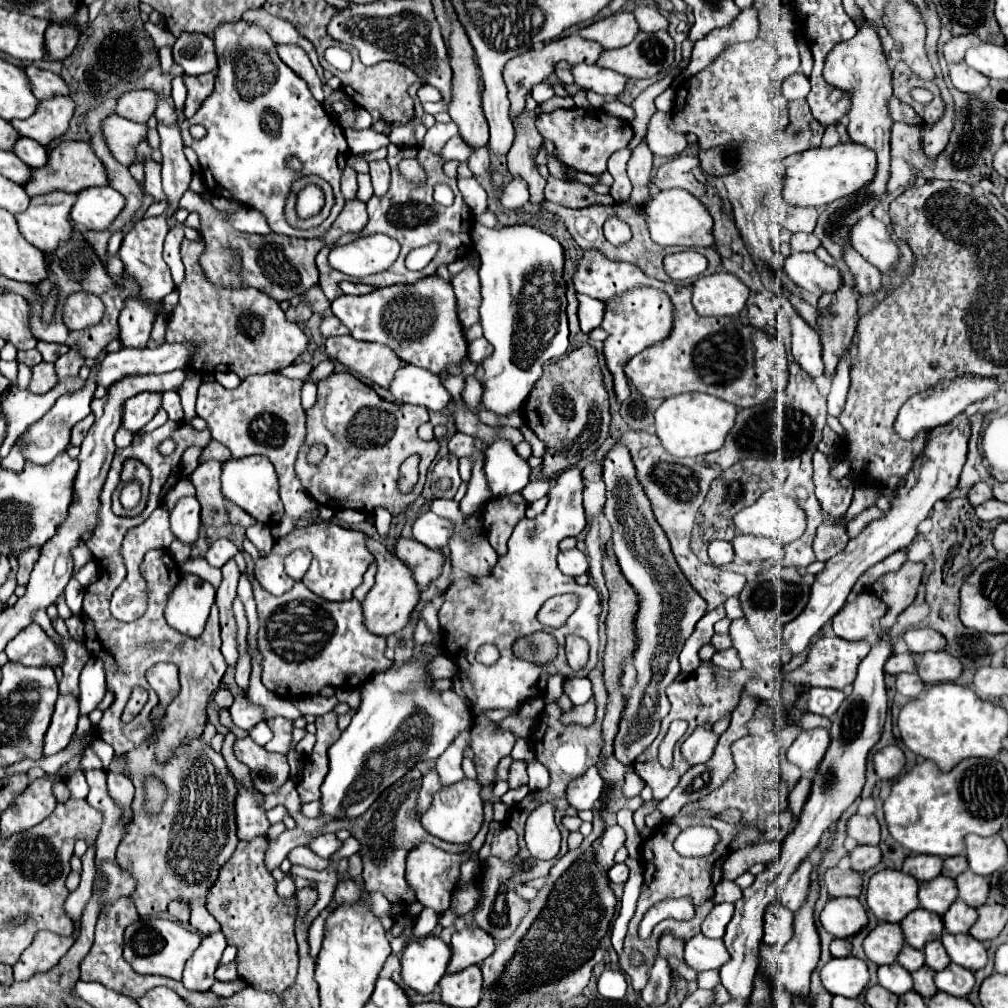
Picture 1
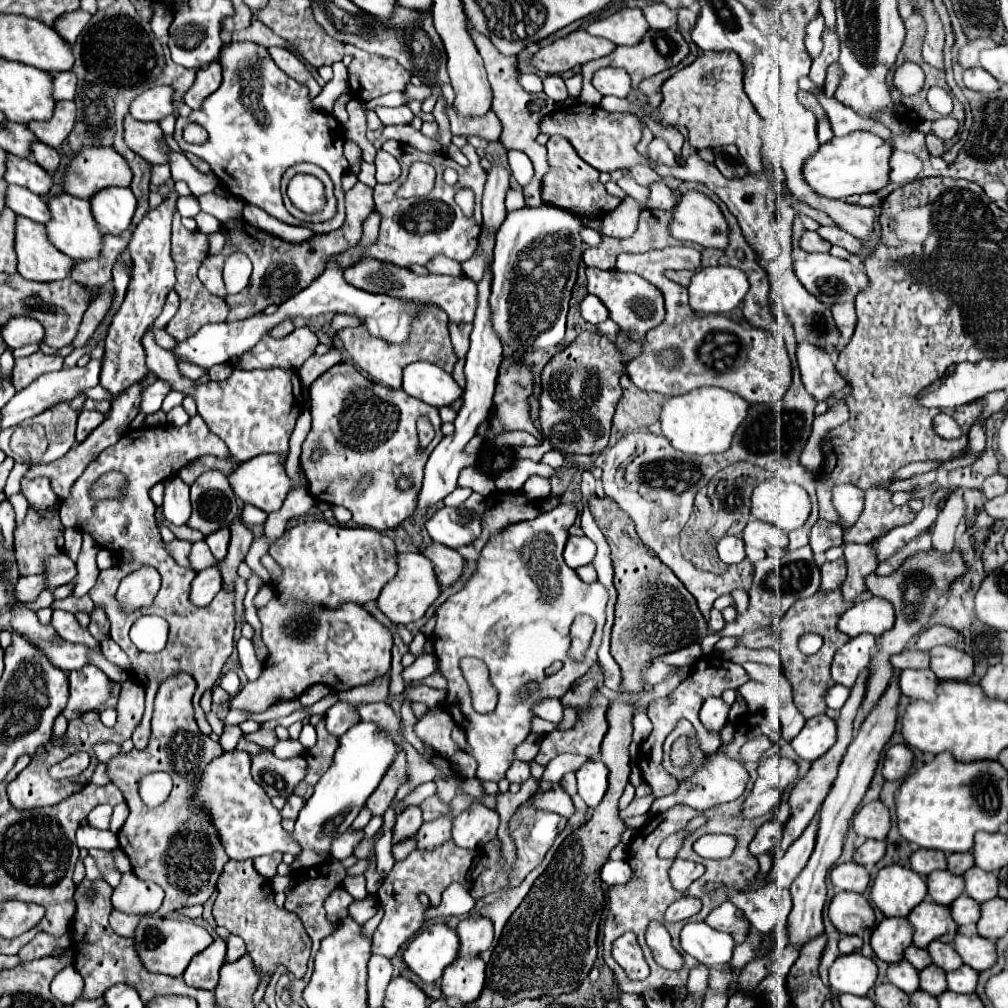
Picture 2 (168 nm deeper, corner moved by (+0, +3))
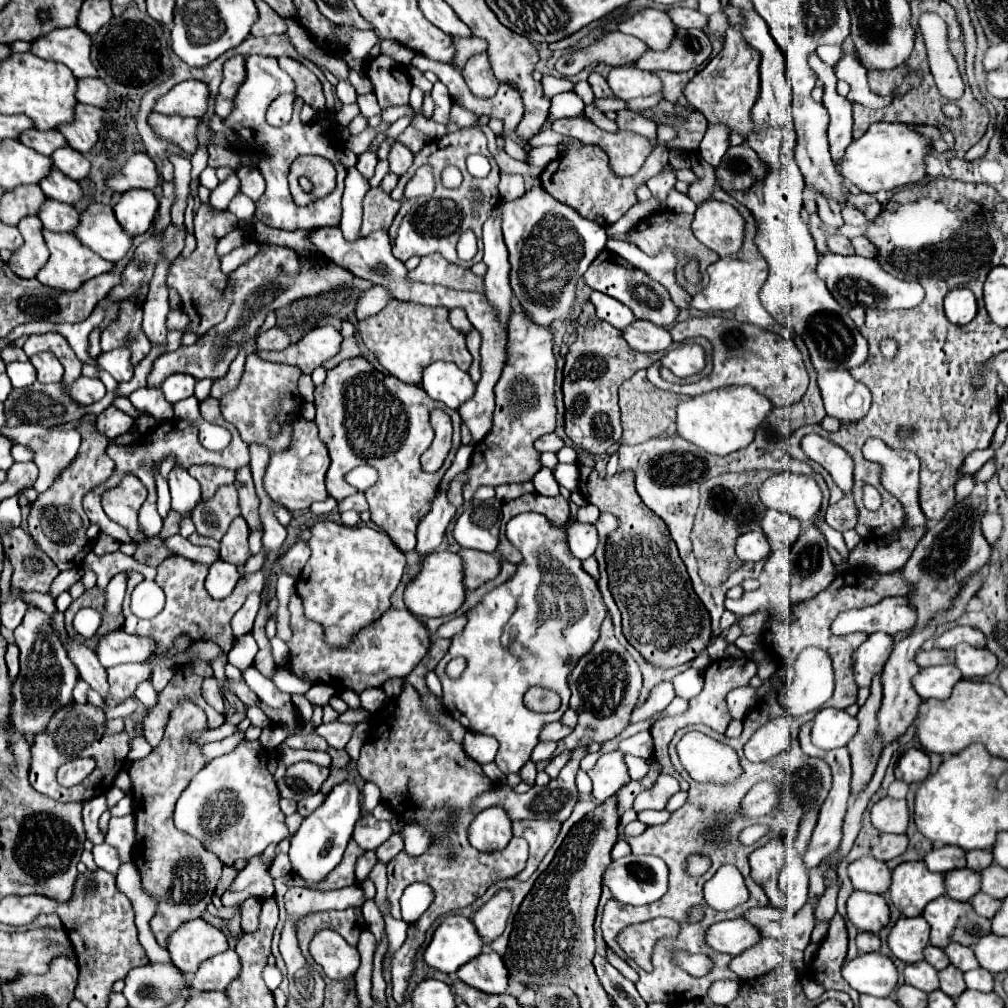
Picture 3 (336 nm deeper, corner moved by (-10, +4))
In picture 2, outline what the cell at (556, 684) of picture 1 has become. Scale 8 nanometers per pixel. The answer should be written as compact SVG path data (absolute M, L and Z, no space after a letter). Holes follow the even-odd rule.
M543 699L543 701L537 701L533 705L533 713L541 719L547 719L547 721L555 721L559 723L563 719L563 705L561 705L561 699Z

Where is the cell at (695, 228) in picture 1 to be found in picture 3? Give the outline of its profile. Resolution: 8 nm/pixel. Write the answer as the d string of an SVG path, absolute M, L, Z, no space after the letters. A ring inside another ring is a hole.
M711 198L697 206L693 234L721 258L735 256L743 246L745 220L731 204Z

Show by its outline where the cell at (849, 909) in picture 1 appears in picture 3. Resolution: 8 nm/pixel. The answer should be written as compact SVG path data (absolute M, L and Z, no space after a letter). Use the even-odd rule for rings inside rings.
M855 890L847 900L847 916L859 932L881 932L889 924L889 906L881 894Z

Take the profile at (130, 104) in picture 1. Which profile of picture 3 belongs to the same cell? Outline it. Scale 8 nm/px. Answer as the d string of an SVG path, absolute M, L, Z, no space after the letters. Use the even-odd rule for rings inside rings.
M185 80L161 96L155 104L155 110L161 114L177 116L205 116L209 104L209 88L199 80Z

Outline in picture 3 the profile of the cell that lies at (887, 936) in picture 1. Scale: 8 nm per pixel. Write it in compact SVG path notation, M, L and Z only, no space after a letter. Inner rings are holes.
M901 916L893 926L887 944L899 960L911 964L923 960L923 948L929 944L929 924L923 916Z

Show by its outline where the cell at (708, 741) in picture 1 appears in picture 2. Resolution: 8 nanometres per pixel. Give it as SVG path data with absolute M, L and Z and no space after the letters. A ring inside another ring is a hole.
M709 697L699 711L699 719L707 731L719 733L723 729L723 725L727 723L727 713L729 713L729 705L725 705L723 699Z

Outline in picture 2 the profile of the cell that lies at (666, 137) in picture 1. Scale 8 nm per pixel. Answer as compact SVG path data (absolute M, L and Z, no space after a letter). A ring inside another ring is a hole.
M653 139L651 143L649 143L649 155L653 157L653 159L657 159L659 163L665 163L665 165L677 165L677 161L675 161L675 153L669 149L669 145L667 145L667 141L665 139Z

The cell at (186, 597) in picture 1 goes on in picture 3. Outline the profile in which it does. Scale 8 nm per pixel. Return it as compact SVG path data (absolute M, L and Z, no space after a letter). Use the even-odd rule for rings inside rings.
M217 560L209 568L209 576L205 580L205 588L207 588L207 592L213 598L221 600L221 598L227 598L233 592L233 588L235 588L239 578L241 578L241 574L237 572L235 564L229 564L225 560Z

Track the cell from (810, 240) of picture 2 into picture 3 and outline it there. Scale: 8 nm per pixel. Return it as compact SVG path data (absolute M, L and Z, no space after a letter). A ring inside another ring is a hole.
M835 234L835 236L831 236L831 238L827 240L827 244L829 244L829 250L835 252L835 254L841 254L841 256L851 256L851 254L855 254L851 240L845 238L843 234Z

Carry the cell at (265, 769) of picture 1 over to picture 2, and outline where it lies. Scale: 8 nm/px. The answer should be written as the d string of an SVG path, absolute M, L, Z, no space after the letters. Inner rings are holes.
M271 751L251 755L251 775L269 797L291 795L295 785L305 777L305 759L277 759Z

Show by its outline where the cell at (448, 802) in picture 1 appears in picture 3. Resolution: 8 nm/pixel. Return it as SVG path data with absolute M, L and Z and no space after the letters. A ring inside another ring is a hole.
M499 806L481 810L469 826L469 842L481 852L503 850L511 838L511 820L507 812Z

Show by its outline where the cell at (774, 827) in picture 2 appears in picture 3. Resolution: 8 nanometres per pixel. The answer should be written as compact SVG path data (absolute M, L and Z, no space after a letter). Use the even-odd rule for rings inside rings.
M773 838L771 842L757 848L749 856L751 878L763 886L773 874L777 874L777 870L783 866L783 860L785 860L785 846L779 838Z

